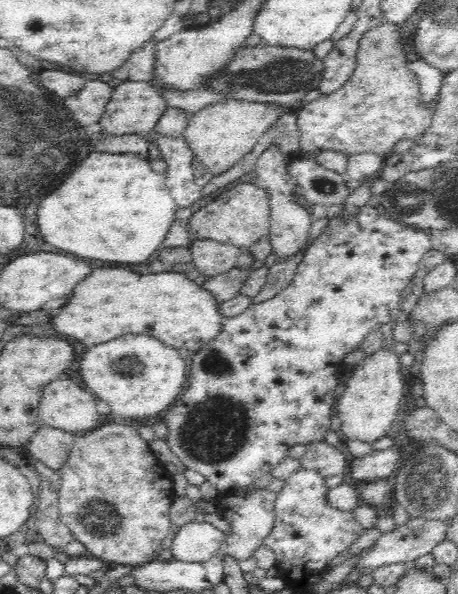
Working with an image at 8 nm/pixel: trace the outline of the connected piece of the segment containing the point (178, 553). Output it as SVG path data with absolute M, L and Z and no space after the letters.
M188 522L180 527L171 544L173 560L176 562L205 563L216 556L224 533L206 522Z

